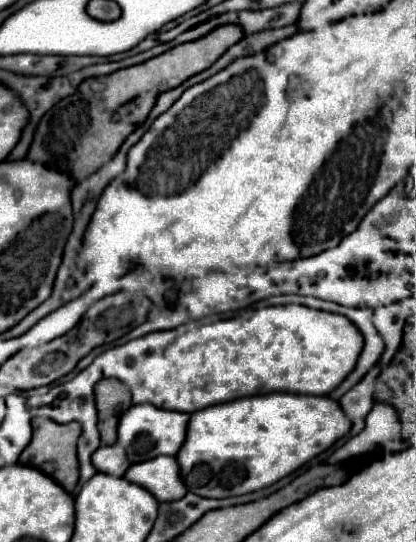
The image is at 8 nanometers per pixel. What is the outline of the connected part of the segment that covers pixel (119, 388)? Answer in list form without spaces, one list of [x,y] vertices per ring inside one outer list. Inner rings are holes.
[[[109,378],[95,386],[95,402],[99,410],[99,432],[101,444],[109,446],[117,442],[117,422],[125,410],[129,410],[131,390],[123,382]]]

